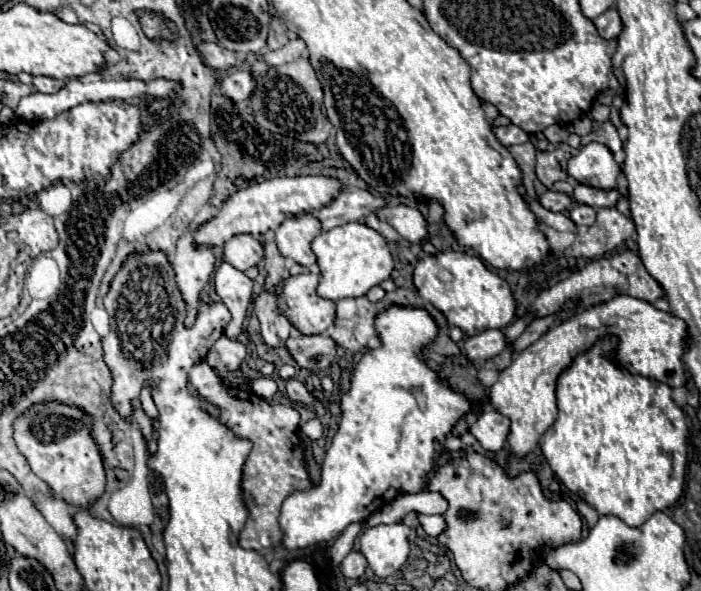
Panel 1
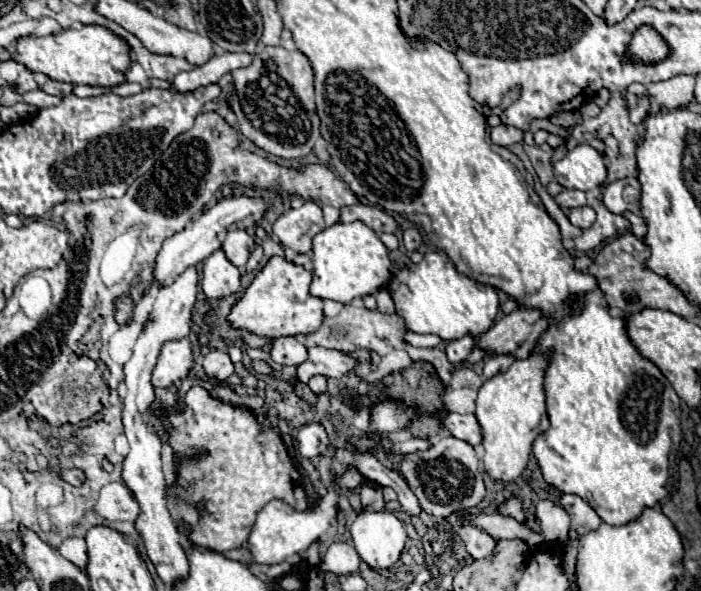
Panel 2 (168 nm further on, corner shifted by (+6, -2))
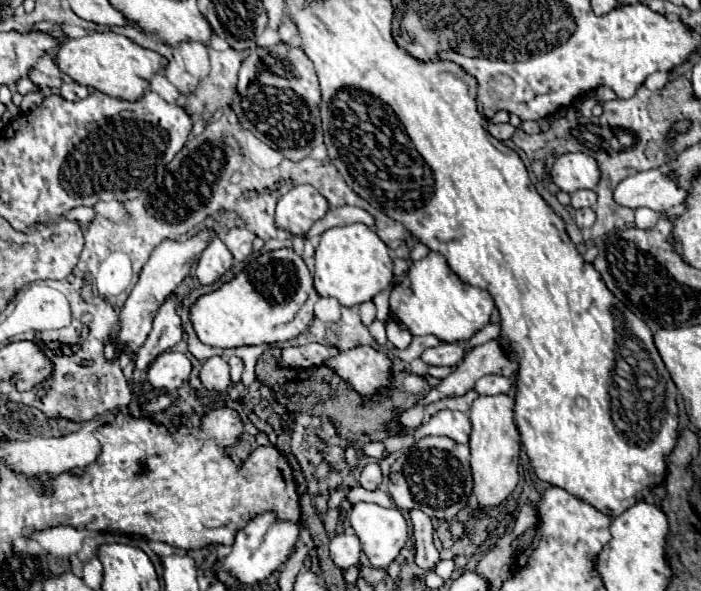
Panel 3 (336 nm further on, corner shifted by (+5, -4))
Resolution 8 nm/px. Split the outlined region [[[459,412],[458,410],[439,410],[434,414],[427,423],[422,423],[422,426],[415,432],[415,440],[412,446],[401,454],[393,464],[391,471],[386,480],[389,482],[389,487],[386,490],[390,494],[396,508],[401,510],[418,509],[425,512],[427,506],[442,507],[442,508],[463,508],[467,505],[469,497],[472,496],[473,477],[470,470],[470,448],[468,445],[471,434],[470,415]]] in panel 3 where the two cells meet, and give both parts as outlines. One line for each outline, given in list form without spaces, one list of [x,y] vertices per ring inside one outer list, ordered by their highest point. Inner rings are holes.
[[[439,410],[415,432],[415,440],[424,436],[447,436],[458,444],[468,445],[471,434],[470,415],[458,410]]]
[[[424,436],[391,464],[386,484],[388,482],[386,490],[396,508],[401,510],[425,512],[427,506],[463,508],[473,490],[469,445],[458,444],[447,436]]]

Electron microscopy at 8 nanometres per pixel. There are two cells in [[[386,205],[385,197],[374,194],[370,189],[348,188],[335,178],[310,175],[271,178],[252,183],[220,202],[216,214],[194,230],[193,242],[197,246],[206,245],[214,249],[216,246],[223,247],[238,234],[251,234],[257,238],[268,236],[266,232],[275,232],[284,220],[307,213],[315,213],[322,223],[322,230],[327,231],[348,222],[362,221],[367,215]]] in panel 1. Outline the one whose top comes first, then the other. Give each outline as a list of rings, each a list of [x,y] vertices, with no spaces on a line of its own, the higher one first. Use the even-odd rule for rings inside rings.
[[[325,176],[277,177],[244,187],[232,193],[225,201],[218,204],[216,214],[207,222],[198,226],[193,235],[197,246],[223,247],[228,240],[238,234],[251,234],[260,238],[275,232],[280,223],[300,214],[315,213],[336,200],[344,184],[335,178]]]
[[[344,187],[336,200],[317,210],[315,216],[322,223],[322,230],[327,231],[348,222],[362,221],[367,215],[386,205],[385,197],[374,194],[370,189]]]

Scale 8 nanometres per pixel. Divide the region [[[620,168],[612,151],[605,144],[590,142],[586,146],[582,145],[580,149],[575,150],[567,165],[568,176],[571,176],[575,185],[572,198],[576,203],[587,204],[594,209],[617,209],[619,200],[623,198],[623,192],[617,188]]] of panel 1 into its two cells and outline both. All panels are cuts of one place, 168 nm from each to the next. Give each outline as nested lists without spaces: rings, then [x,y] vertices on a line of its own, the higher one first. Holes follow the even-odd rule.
[[[590,142],[575,150],[568,160],[567,172],[574,183],[608,191],[617,187],[620,168],[605,144]]]
[[[574,183],[574,185],[575,188],[573,189],[572,198],[575,202],[587,204],[587,206],[592,206],[594,209],[617,209],[619,200],[623,198],[623,192],[618,190],[617,187],[607,191],[579,183]]]

